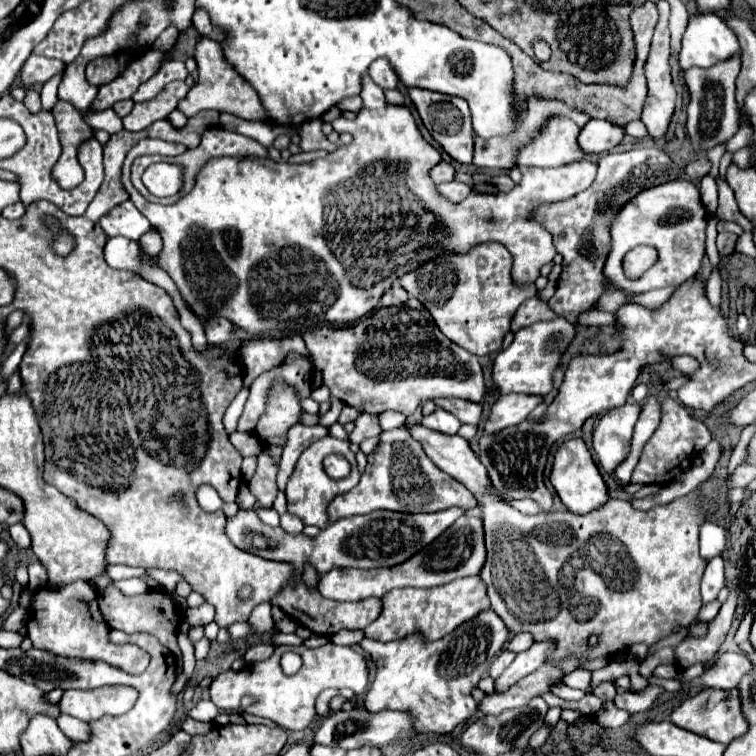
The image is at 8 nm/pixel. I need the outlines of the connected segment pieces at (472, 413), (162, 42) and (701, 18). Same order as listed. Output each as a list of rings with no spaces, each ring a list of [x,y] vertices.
[[[434,400],[434,404],[454,414],[462,424],[478,424],[482,414],[482,406],[470,400]]]
[[[168,28],[164,30],[158,38],[156,38],[152,48],[154,50],[170,50],[179,36],[179,31],[176,28]]]
[[[696,12],[688,20],[678,62],[682,70],[692,66],[708,68],[738,52],[740,44],[736,34],[722,22],[720,16]]]

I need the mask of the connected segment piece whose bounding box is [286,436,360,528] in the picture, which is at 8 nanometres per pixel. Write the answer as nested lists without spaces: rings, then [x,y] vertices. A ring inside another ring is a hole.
[[[326,436],[326,438],[320,438],[314,442],[314,446],[308,446],[298,459],[298,464],[286,484],[286,498],[288,498],[288,512],[298,516],[304,524],[308,526],[318,526],[318,528],[326,528],[330,522],[328,522],[328,514],[326,514],[326,506],[328,506],[328,500],[332,500],[334,496],[338,494],[344,494],[348,490],[352,490],[360,480],[360,472],[358,472],[358,466],[356,466],[356,458],[354,458],[354,452],[350,450],[350,444],[348,442],[342,442],[342,440],[336,440],[332,436]],[[328,454],[342,454],[350,464],[352,464],[352,472],[348,478],[342,478],[342,480],[332,480],[324,468],[322,468],[322,460],[328,456]]]

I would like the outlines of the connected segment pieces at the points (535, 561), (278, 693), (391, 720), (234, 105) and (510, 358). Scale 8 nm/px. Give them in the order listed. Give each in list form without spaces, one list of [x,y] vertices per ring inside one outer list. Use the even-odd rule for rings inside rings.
[[[406,424],[404,428],[422,444],[424,452],[438,468],[460,480],[480,502],[488,550],[480,578],[488,584],[492,610],[504,620],[512,634],[530,632],[534,642],[552,640],[556,644],[556,652],[552,652],[548,660],[556,664],[556,660],[560,660],[560,656],[568,656],[568,652],[584,652],[584,644],[588,644],[588,636],[592,634],[598,636],[598,644],[596,650],[588,652],[590,660],[612,660],[634,644],[652,646],[680,630],[686,630],[686,636],[704,636],[708,622],[698,620],[698,610],[702,606],[700,580],[708,564],[708,560],[704,560],[698,552],[698,532],[700,526],[708,520],[702,508],[702,490],[696,490],[684,498],[676,498],[670,504],[654,506],[646,512],[632,508],[628,500],[608,500],[608,504],[602,504],[596,508],[596,512],[588,512],[588,516],[576,516],[568,510],[524,516],[498,494],[490,492],[492,484],[488,480],[486,468],[470,450],[468,440],[432,432],[422,424]],[[576,556],[578,574],[576,568],[564,574],[564,564]]]
[[[332,642],[320,648],[290,648],[290,646],[274,646],[274,654],[268,660],[248,664],[240,672],[226,670],[214,678],[210,684],[210,700],[224,710],[238,712],[242,708],[240,700],[244,694],[252,694],[258,698],[254,706],[242,708],[246,714],[270,718],[278,722],[286,730],[304,730],[314,720],[314,702],[318,694],[326,688],[352,688],[356,694],[362,694],[368,686],[368,664],[366,658],[350,648],[350,646],[336,646]],[[294,650],[302,656],[302,668],[294,676],[286,676],[280,668],[282,652]]]
[[[350,710],[334,712],[322,720],[320,728],[314,734],[314,744],[322,746],[340,746],[340,748],[360,748],[360,746],[384,746],[392,740],[410,738],[414,734],[408,712],[368,712],[368,710]]]
[[[208,38],[198,40],[194,58],[198,62],[198,82],[190,88],[188,96],[178,104],[178,109],[187,118],[196,115],[200,110],[226,112],[226,114],[240,116],[244,120],[264,120],[266,118],[266,110],[260,108],[258,92],[236,70],[232,70],[232,64],[228,64],[222,48],[214,40],[208,40]]]
[[[556,318],[552,322],[536,322],[526,326],[514,334],[514,342],[508,350],[502,350],[492,368],[492,380],[500,394],[522,392],[522,394],[536,394],[546,396],[552,390],[552,374],[556,364],[560,362],[564,350],[568,348],[570,340],[574,338],[576,330],[566,318]]]

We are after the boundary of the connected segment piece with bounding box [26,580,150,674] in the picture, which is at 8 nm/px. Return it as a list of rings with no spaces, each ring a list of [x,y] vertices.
[[[76,580],[62,588],[42,588],[32,596],[32,604],[28,606],[28,638],[40,650],[48,650],[68,658],[84,658],[84,660],[104,660],[112,666],[126,670],[128,674],[140,674],[146,670],[150,656],[134,646],[134,644],[112,644],[108,634],[110,626],[104,620],[96,588],[90,582]]]

